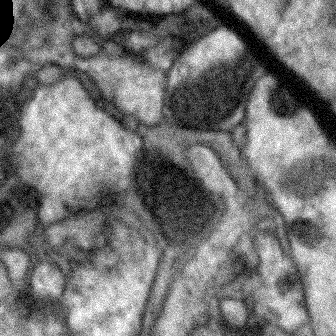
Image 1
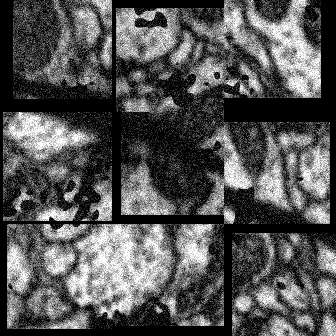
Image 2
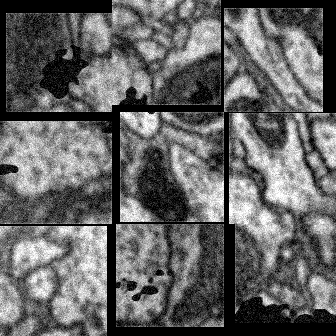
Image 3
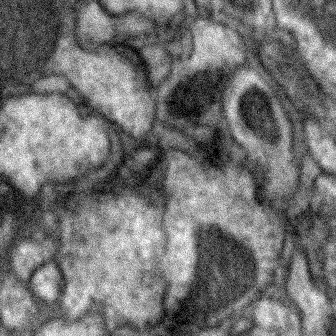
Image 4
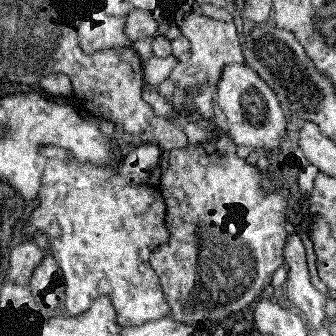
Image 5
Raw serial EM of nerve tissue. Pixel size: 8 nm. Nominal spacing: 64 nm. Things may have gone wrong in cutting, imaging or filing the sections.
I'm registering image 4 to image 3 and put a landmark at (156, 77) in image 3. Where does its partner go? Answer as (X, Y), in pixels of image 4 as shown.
(160, 85)

